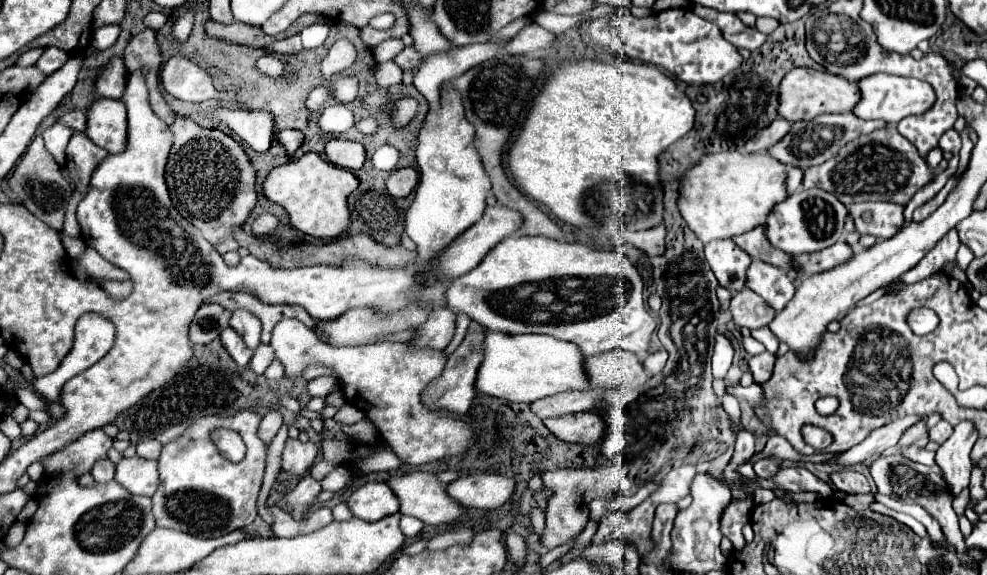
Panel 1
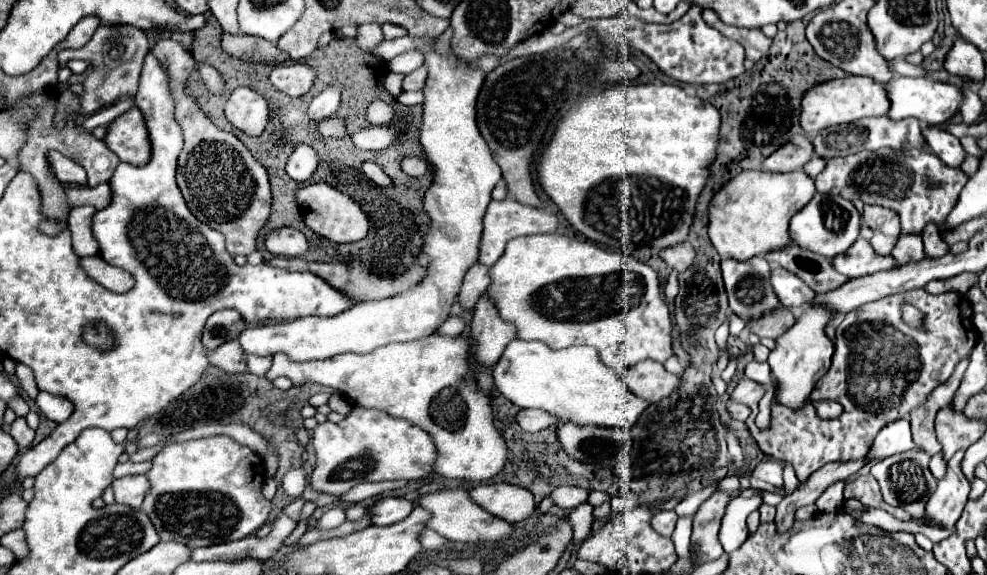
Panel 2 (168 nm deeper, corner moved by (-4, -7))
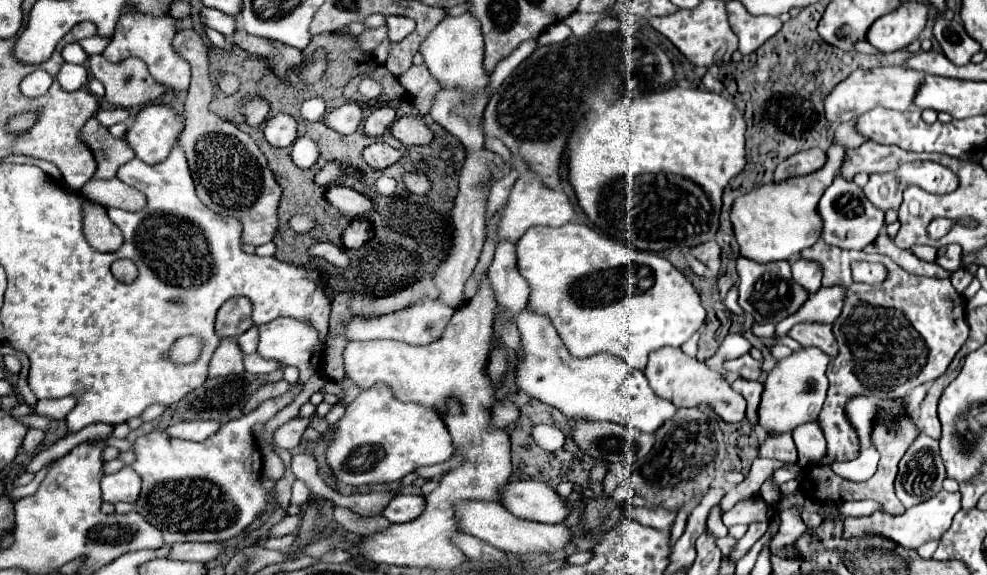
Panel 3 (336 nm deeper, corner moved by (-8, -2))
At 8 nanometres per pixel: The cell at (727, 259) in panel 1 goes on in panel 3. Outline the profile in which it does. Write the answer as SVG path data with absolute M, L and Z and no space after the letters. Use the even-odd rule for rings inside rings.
M743 256L737 258L739 274L739 306L755 318L757 324L779 324L779 320L791 316L805 302L807 292L793 282L791 266L787 260L777 260L771 264L759 264Z

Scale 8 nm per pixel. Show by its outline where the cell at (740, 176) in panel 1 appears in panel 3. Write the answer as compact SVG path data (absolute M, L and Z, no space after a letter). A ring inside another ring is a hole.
M831 146L823 168L805 176L793 176L781 182L763 184L735 198L731 208L731 226L739 244L739 254L755 262L771 262L787 260L789 256L799 254L803 248L813 246L821 234L821 218L817 216L815 208L825 188L833 182L843 156L845 148Z

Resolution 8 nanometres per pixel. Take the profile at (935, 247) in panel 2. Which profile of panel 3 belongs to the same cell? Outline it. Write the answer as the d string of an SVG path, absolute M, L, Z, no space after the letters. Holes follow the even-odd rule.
M947 244L937 248L935 262L945 270L955 270L961 266L961 246L959 244Z

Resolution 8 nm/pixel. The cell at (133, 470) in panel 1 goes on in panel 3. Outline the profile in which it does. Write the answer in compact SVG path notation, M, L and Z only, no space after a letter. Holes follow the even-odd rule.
M125 466L115 474L107 474L101 480L103 500L111 502L111 504L115 504L119 500L135 504L135 500L139 498L139 488L141 488L139 474L131 466Z

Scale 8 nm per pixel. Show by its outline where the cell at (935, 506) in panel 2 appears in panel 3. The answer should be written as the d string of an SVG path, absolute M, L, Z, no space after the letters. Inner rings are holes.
M937 492L933 498L929 498L927 502L919 504L919 506L913 506L909 508L903 516L891 516L887 512L875 512L873 516L867 516L867 518L851 518L851 516L841 516L837 512L835 506L823 506L821 510L821 516L823 518L843 518L845 522L845 538L851 538L851 536L863 536L863 534L881 534L885 538L891 538L893 542L897 544L903 544L905 548L919 548L923 542L927 540L939 540L947 528L951 526L951 520L953 516L961 510L961 494L959 492Z

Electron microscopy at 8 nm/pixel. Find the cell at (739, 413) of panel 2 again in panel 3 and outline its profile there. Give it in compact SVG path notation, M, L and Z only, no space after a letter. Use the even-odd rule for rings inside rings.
M665 346L665 348L659 348L659 350L651 352L647 368L645 368L645 376L651 384L651 388L655 388L655 394L671 400L675 406L691 408L691 406L699 406L699 404L705 402L725 422L741 422L745 418L743 396L737 394L735 390L731 390L729 382L719 372L707 368L697 358L685 356L679 348Z

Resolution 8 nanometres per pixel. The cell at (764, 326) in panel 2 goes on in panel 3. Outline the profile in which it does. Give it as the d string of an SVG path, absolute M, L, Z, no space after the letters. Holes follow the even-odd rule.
M795 324L787 334L801 346L817 346L829 356L837 356L837 342L831 332L831 324Z

